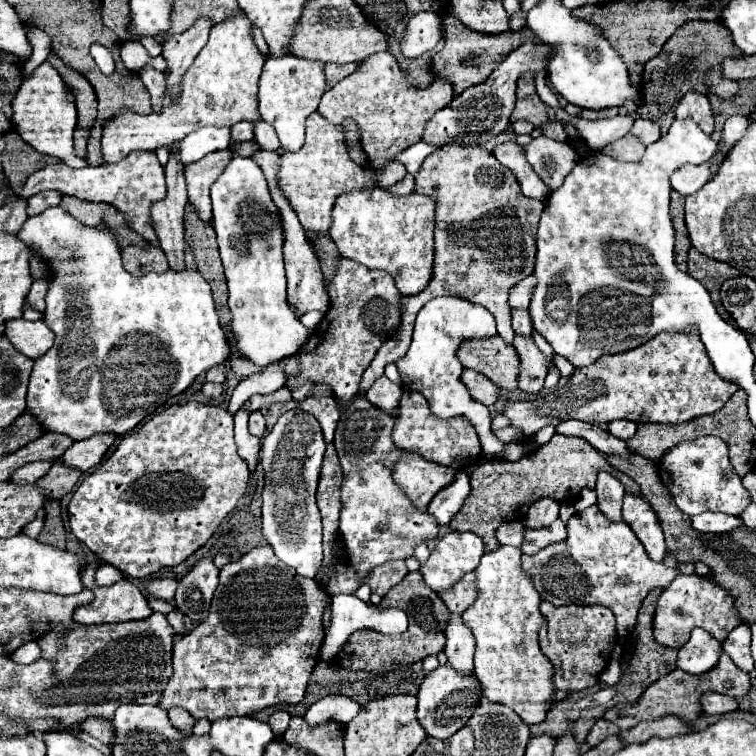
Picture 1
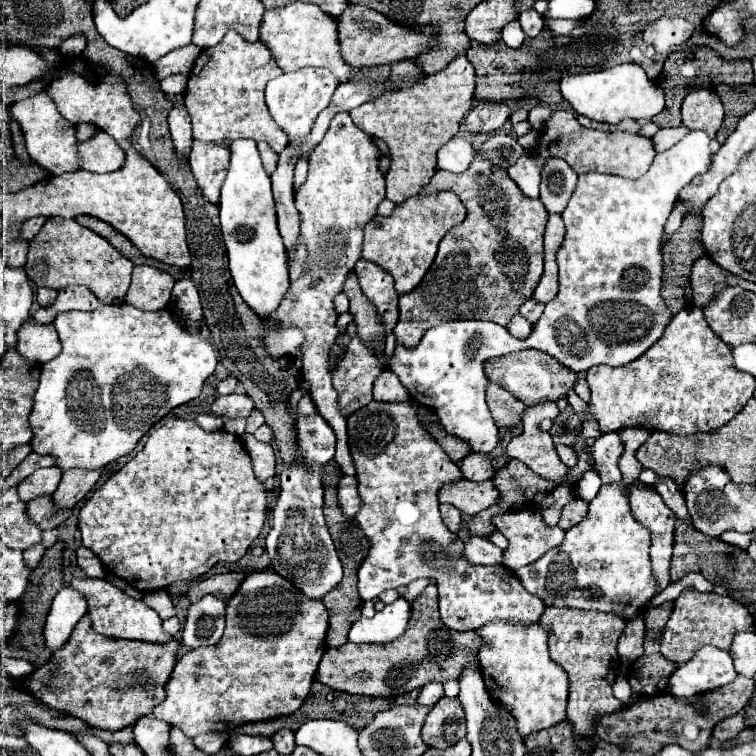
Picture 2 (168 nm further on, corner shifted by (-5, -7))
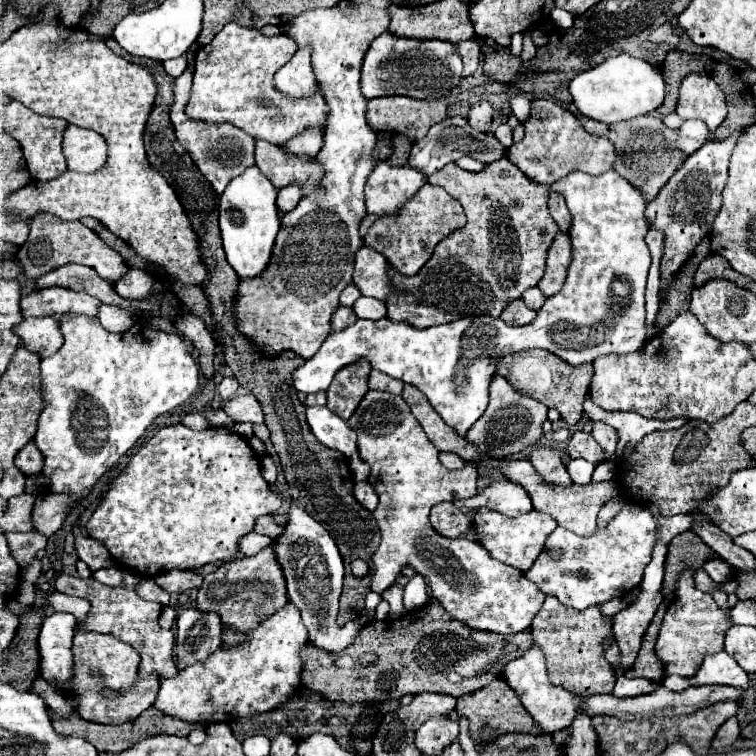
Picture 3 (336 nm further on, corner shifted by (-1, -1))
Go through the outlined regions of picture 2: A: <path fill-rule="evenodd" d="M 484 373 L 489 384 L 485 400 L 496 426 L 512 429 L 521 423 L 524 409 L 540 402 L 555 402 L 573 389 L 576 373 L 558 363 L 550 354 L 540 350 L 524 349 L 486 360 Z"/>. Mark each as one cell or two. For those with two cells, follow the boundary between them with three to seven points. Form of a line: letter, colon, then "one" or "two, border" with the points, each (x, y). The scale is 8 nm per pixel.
A: two, border (489, 383), (499, 383), (526, 406)

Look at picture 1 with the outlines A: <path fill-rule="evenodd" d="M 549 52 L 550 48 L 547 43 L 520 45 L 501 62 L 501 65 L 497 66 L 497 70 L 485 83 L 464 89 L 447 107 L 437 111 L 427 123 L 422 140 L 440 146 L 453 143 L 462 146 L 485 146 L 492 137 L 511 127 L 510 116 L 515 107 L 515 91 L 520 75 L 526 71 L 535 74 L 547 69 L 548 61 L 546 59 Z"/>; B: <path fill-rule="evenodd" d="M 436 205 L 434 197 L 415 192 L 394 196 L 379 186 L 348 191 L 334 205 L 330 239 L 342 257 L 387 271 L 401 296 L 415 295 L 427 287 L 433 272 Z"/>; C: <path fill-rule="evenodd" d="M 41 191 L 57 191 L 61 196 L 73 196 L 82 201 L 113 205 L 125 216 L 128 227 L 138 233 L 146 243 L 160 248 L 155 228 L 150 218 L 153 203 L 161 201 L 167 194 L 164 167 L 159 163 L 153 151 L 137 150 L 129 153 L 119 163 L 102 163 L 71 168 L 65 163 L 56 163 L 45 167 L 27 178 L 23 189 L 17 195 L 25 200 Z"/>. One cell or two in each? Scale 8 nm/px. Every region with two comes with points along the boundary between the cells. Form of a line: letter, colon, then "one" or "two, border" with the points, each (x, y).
A: one
B: one
C: one

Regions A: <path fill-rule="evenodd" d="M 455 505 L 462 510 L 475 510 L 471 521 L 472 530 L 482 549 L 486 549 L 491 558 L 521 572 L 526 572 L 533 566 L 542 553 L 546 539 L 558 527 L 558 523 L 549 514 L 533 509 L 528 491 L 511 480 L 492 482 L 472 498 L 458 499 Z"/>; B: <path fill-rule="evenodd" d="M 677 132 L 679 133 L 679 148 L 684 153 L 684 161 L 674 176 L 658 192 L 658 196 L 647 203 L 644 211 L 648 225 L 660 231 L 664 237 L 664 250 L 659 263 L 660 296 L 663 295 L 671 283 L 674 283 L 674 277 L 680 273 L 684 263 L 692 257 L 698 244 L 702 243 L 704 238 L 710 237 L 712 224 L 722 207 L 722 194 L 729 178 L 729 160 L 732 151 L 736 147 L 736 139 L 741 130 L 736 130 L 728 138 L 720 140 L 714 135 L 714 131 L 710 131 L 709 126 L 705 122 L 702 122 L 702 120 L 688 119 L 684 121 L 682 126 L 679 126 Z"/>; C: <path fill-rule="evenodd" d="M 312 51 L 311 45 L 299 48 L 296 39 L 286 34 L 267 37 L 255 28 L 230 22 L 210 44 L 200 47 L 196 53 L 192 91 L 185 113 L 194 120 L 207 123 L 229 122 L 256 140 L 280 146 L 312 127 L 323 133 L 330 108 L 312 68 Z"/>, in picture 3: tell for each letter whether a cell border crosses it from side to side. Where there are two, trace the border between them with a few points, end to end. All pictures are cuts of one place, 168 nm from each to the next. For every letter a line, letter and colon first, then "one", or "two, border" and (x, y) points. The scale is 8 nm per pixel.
A: two, border (533, 509), (516, 517), (509, 517), (487, 507), (480, 507), (475, 510)
B: two, border (719, 140), (707, 141), (684, 156)
C: two, border (299, 48), (273, 75), (274, 84), (281, 93), (290, 96), (304, 95), (318, 87)

